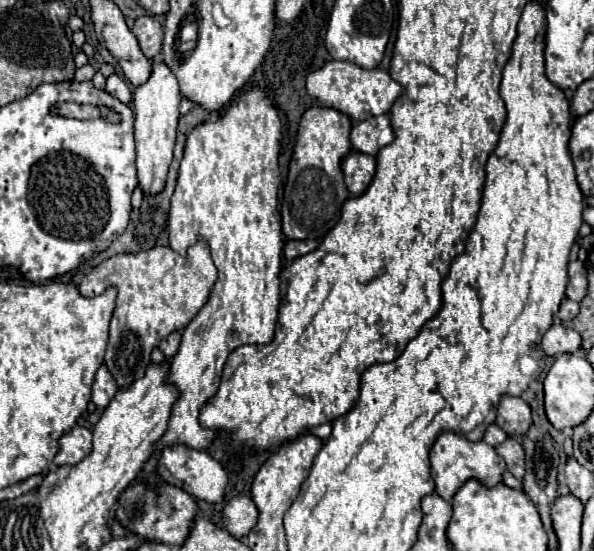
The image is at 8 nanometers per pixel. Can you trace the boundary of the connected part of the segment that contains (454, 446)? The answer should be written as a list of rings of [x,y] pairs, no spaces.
[[[444,431],[436,443],[430,449],[430,465],[432,465],[432,477],[436,483],[436,493],[446,499],[448,503],[452,501],[454,493],[458,491],[460,485],[464,485],[468,479],[480,479],[488,487],[496,485],[502,481],[502,473],[506,469],[504,459],[494,451],[494,447],[486,445],[484,441],[468,441],[462,435],[456,435],[452,431]]]

